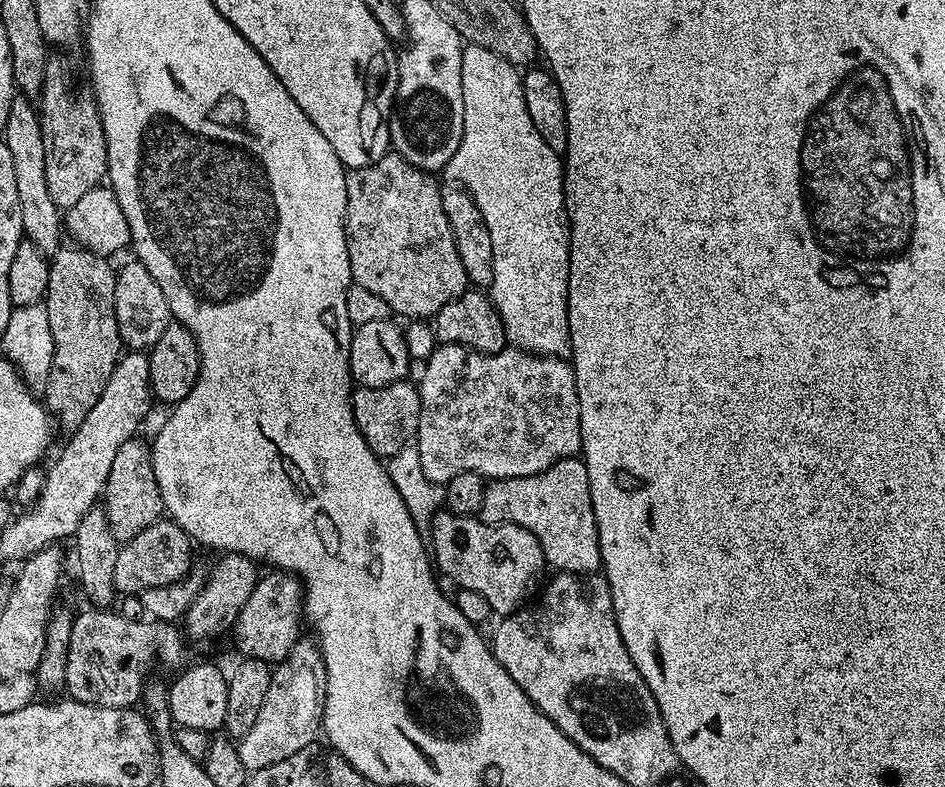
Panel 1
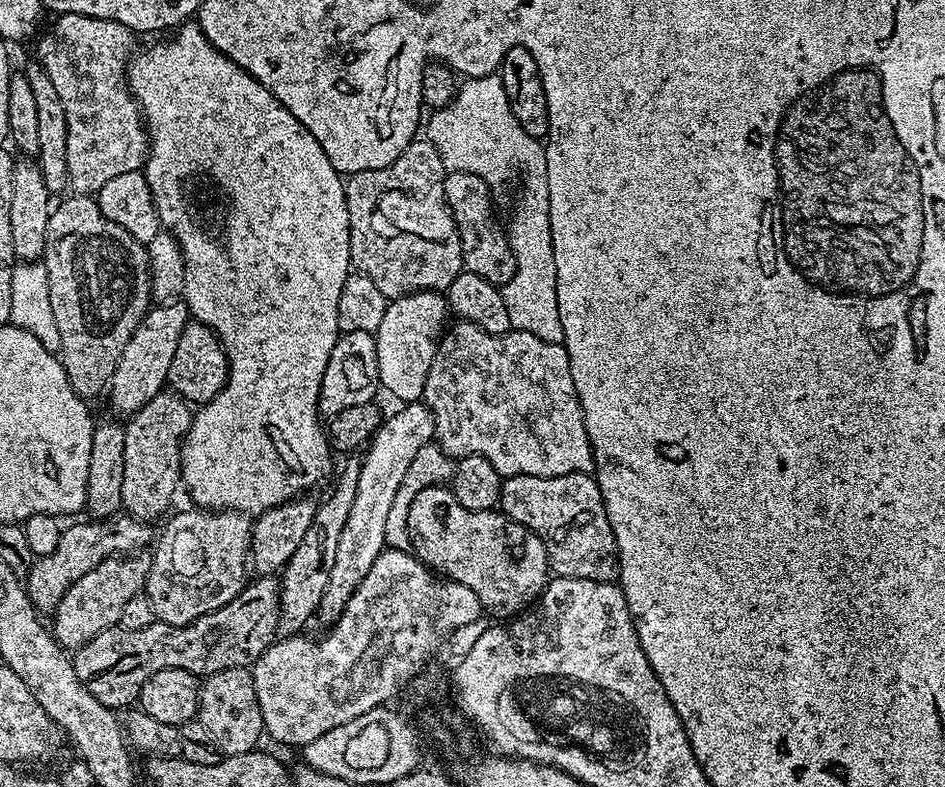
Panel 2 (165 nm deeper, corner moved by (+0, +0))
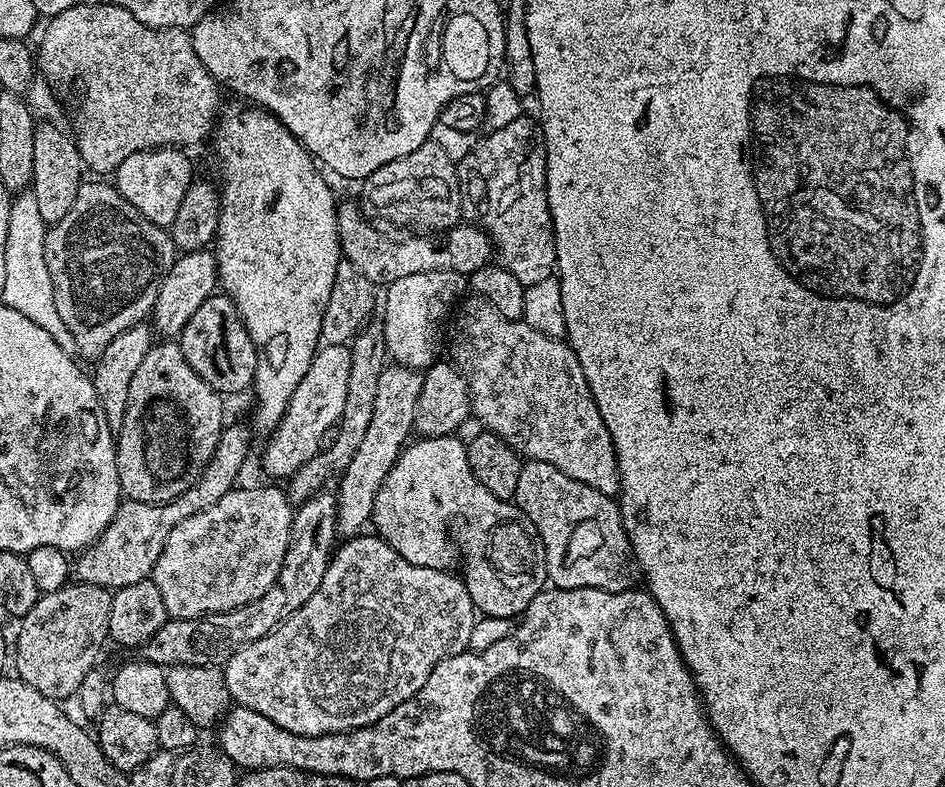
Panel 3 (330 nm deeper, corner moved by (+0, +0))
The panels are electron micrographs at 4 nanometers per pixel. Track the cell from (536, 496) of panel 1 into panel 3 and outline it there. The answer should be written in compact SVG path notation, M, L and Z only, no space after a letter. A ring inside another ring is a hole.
M529 460L521 463L514 503L534 522L542 538L548 580L555 587L626 592L635 585L636 557L624 532L620 505L613 497L562 474L550 462Z

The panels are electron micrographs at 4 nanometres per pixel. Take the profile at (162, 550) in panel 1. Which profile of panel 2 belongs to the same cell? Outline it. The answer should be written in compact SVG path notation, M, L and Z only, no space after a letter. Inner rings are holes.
M140 550L127 556L106 558L98 562L90 574L82 574L82 578L78 578L78 582L66 590L62 602L58 602L55 612L51 613L50 631L56 643L65 650L75 650L94 638L94 634L102 634L102 630L117 627L118 610L126 606L134 594L144 591L151 565L151 555Z

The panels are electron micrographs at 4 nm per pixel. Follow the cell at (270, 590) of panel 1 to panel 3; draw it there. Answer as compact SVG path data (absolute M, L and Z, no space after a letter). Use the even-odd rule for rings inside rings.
M398 363L385 368L374 397L374 414L370 417L370 427L358 445L354 458L350 458L350 466L346 466L346 470L338 477L340 488L335 489L337 537L359 536L369 527L374 498L378 498L378 490L386 474L390 474L396 459L409 443L408 435L413 435L423 381L423 375L415 368L404 368Z

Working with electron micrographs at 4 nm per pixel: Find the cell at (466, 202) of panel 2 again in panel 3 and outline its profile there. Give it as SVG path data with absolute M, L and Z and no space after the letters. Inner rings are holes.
M521 114L514 122L501 128L493 128L484 141L477 143L456 165L456 177L460 183L460 206L465 221L483 230L492 240L495 259L522 286L538 286L538 282L553 279L556 271L556 239L552 229L550 202L546 194L546 146L541 125Z

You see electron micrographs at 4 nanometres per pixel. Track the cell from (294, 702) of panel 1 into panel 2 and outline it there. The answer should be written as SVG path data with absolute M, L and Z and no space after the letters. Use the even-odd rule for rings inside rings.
M408 402L397 408L400 409L389 420L387 417L379 430L372 435L362 456L354 506L350 506L346 526L342 528L342 538L338 538L334 570L330 570L330 582L326 582L326 590L322 594L322 602L318 609L319 619L328 620L327 622L334 622L344 613L344 607L350 602L350 598L358 590L366 574L370 574L374 558L378 558L378 554L384 551L386 518L398 492L398 486L401 485L410 462L417 457L418 450L421 450L424 444L433 443L436 434L434 414L427 404Z

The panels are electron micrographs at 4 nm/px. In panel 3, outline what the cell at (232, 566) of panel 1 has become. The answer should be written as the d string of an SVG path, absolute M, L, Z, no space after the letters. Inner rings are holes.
M369 322L365 324L362 331L351 340L350 347L352 350L350 354L350 379L346 390L346 406L342 406L338 431L331 437L331 440L333 439L332 444L331 440L325 443L323 447L321 447L320 452L314 454L314 458L310 458L310 462L306 462L306 466L299 468L293 476L287 477L286 491L289 501L291 501L293 505L299 506L305 504L311 496L316 495L318 492L323 492L329 487L328 479L330 479L331 476L333 479L343 474L346 466L350 466L350 458L354 458L354 454L358 450L358 445L362 442L366 430L370 427L370 417L374 414L374 397L378 391L378 382L382 378L385 368L389 367L390 364L383 323Z

